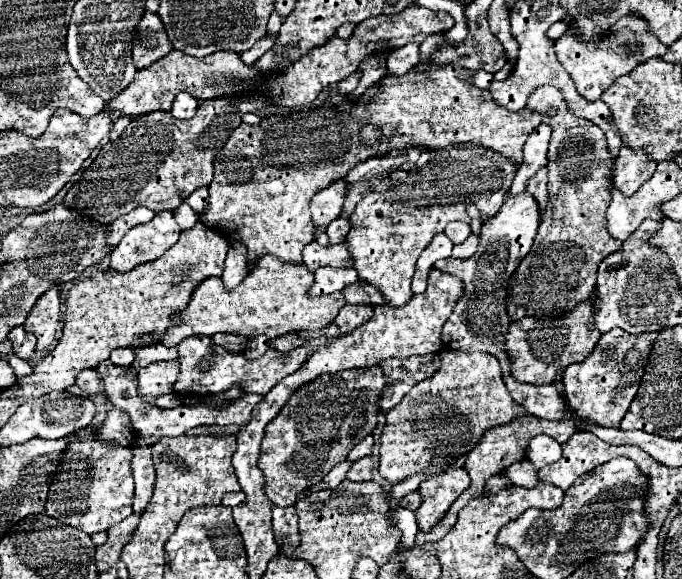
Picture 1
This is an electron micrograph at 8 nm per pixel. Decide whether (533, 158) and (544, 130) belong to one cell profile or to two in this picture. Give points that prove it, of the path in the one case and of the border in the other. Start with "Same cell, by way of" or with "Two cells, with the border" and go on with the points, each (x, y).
Same cell, by way of (540, 139)

